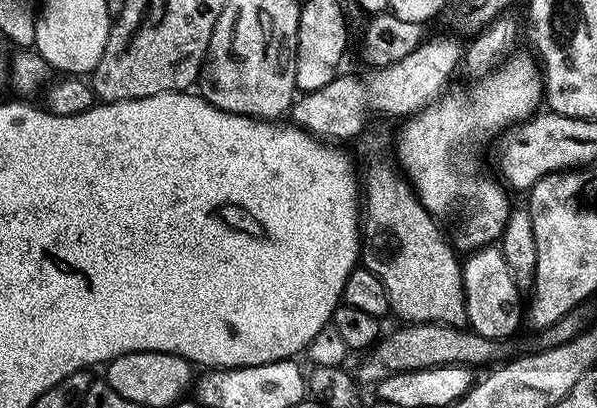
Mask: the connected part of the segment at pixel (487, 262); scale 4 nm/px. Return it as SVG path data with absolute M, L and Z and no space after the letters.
M492 244L476 249L468 258L471 259L462 263L466 325L485 338L510 339L511 333L519 326L521 291L513 276L509 276L509 264L505 264L505 256L499 251L498 245Z

